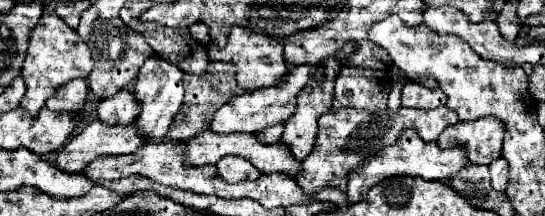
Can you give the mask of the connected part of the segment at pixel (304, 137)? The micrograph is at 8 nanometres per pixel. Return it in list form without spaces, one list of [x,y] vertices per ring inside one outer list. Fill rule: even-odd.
[[[335,58],[323,60],[321,64],[325,64],[325,68],[329,68],[329,76],[325,78],[325,84],[309,84],[309,88],[305,88],[305,92],[301,92],[301,96],[297,96],[297,112],[293,114],[293,120],[289,120],[289,124],[285,124],[285,132],[281,136],[281,140],[285,140],[285,144],[289,144],[289,148],[293,150],[293,156],[297,156],[297,160],[303,160],[305,156],[309,156],[309,152],[315,144],[317,120],[321,114],[329,112],[329,104],[333,98],[333,80],[335,80],[339,68],[343,66]]]

